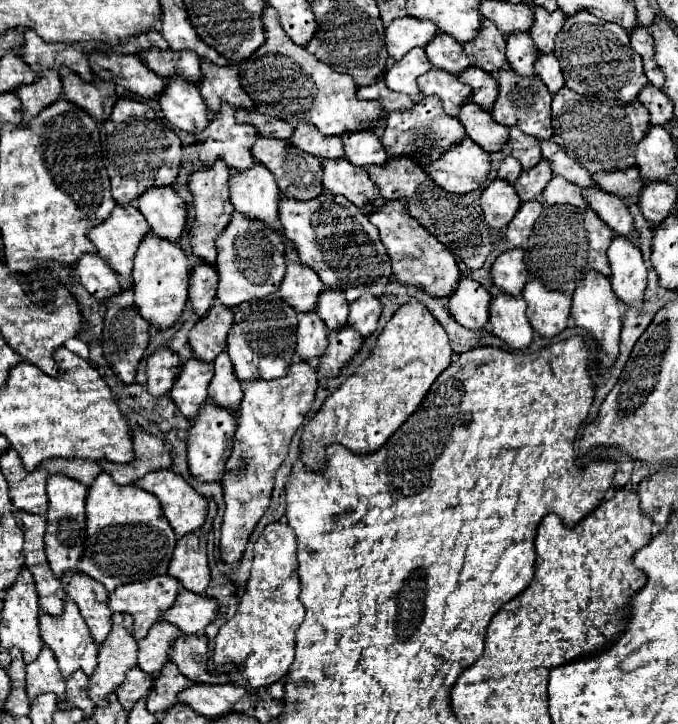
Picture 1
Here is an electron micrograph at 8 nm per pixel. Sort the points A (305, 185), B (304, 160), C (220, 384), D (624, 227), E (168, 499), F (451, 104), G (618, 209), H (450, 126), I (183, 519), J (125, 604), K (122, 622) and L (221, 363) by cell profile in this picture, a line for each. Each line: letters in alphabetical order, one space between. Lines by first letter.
A B
C L
D G
E I
F
H
J
K

